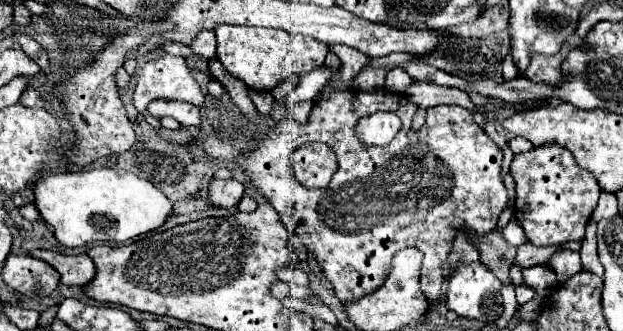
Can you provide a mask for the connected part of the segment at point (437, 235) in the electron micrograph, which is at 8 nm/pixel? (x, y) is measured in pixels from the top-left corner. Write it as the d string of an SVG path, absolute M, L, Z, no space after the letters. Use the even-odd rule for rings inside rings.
M386 88L380 90L340 90L332 92L326 100L314 104L308 124L298 126L292 116L286 116L278 126L272 126L268 134L262 134L262 140L254 140L252 150L244 138L230 136L226 132L206 134L204 148L214 158L236 160L250 176L252 184L268 198L268 202L278 210L286 228L296 232L300 242L316 254L318 264L322 266L326 278L334 286L334 294L342 306L358 302L366 294L372 294L382 282L384 274L388 274L388 266L392 254L402 248L416 246L424 254L422 262L422 290L430 304L440 300L442 294L442 280L444 280L444 266L450 254L450 246L454 242L454 228L470 228L478 234L486 234L496 228L498 216L506 206L508 192L500 178L500 164L502 164L502 150L498 144L488 138L488 134L472 120L472 114L462 106L434 106L426 110L426 124L420 132L412 132L412 116L416 114L418 106L412 104L404 94L390 92ZM388 110L394 112L402 120L402 130L396 138L388 144L390 156L386 156L386 146L362 146L354 138L352 126L358 118ZM318 140L330 146L338 158L338 170L332 176L332 182L326 188L290 188L290 152L304 146L304 142ZM240 150L250 150L248 156L240 156Z

